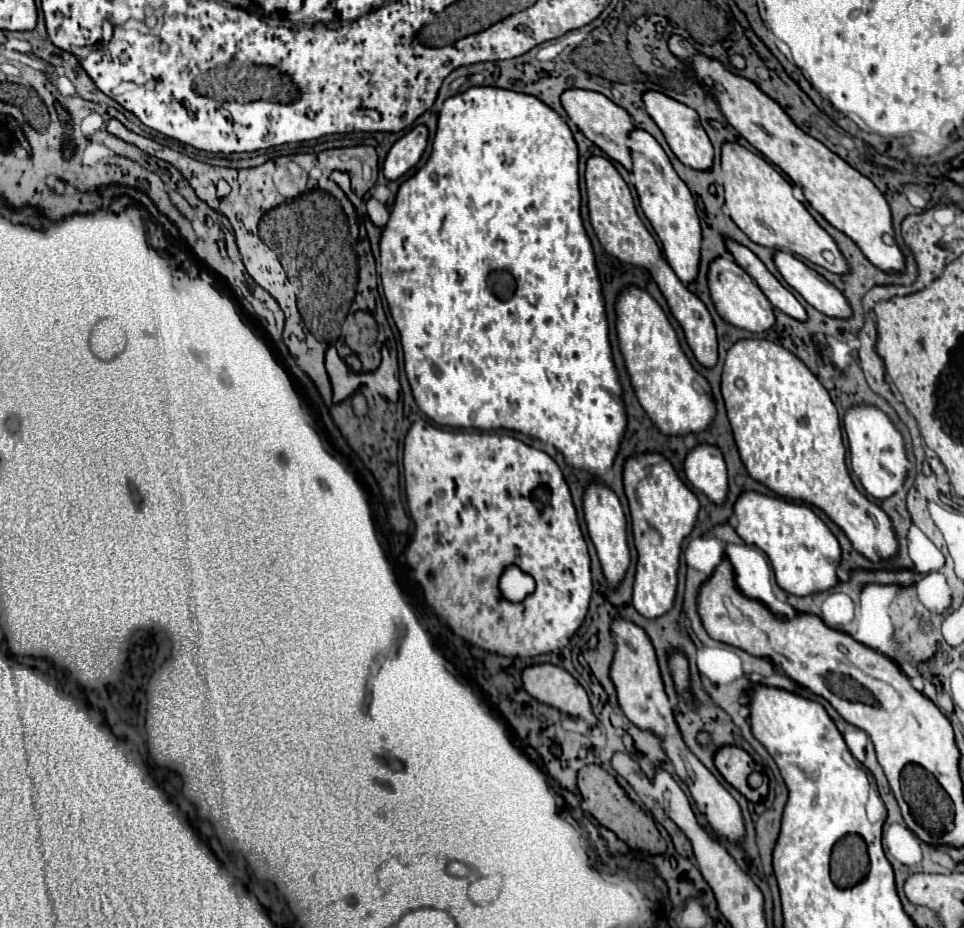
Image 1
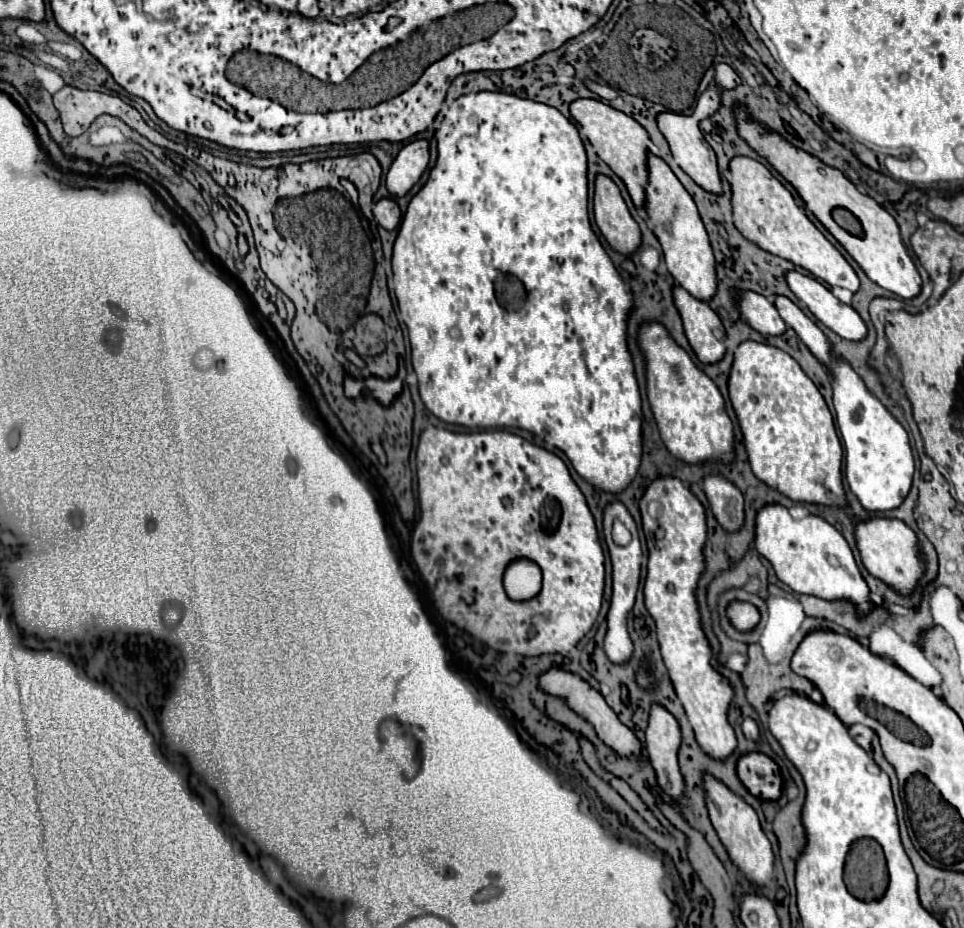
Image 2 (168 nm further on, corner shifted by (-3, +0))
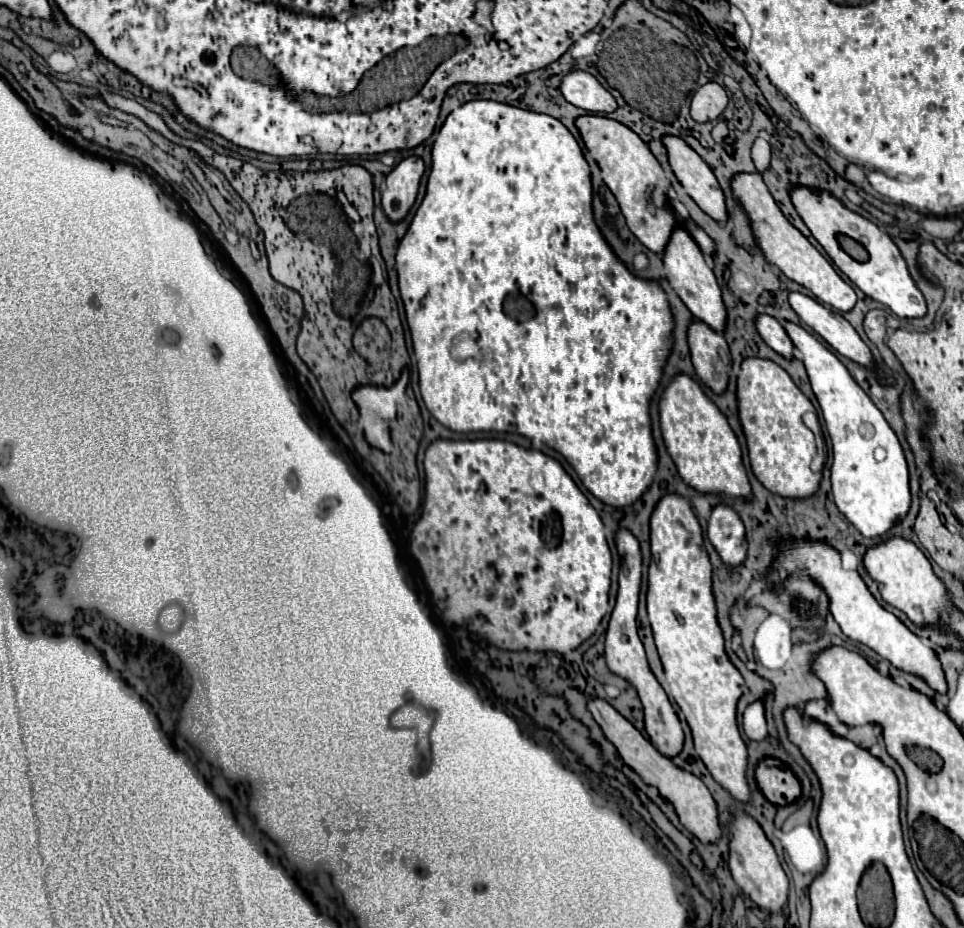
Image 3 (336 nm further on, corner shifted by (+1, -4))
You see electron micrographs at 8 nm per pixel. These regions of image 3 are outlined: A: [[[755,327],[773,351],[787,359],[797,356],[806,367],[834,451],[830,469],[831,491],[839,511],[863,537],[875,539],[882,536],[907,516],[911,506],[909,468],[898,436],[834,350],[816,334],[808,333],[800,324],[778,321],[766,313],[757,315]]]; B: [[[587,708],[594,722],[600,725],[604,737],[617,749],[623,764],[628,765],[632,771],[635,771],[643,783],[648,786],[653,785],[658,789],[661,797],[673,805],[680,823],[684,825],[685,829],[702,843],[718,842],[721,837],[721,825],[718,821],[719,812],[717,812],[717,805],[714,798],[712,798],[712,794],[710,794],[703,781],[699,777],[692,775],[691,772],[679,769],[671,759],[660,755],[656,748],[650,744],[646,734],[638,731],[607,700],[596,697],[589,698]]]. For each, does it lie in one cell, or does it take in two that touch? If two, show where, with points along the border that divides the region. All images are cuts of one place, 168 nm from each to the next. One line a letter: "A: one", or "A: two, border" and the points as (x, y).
A: two, border (781, 321), (780, 323), (787, 336), (792, 341), (796, 355)
B: one

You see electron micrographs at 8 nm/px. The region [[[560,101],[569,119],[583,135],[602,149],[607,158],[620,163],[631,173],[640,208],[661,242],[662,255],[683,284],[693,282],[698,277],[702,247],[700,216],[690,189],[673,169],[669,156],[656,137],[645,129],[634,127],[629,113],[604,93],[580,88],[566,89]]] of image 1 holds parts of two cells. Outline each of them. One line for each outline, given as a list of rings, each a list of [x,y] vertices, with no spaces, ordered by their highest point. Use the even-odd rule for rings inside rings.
[[[572,88],[566,89],[560,96],[562,106],[567,115],[583,135],[590,139],[597,147],[602,149],[607,158],[620,163],[626,170],[631,172],[632,161],[628,147],[628,135],[634,129],[629,113],[608,99],[604,93],[594,90]]]
[[[634,127],[628,135],[628,147],[632,161],[631,177],[645,217],[649,219],[662,245],[662,255],[675,271],[675,275],[688,284],[698,277],[702,235],[700,216],[694,197],[685,181],[677,175],[669,156],[656,137],[645,129]]]

